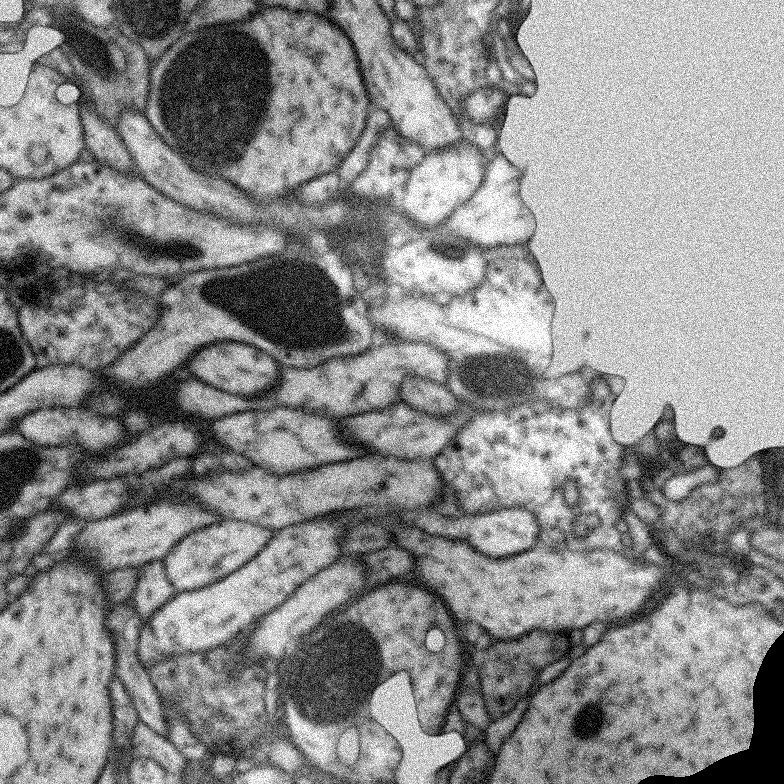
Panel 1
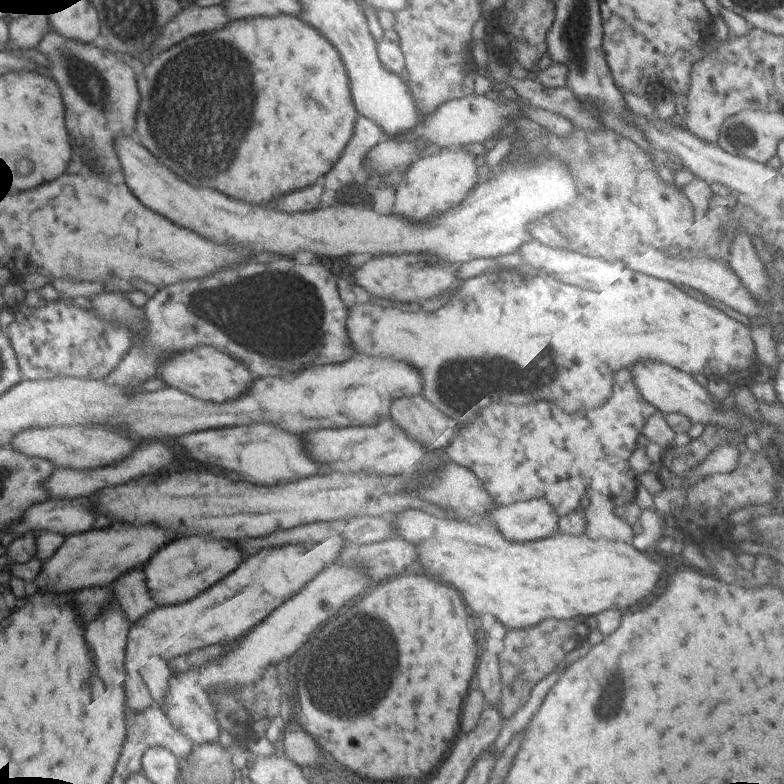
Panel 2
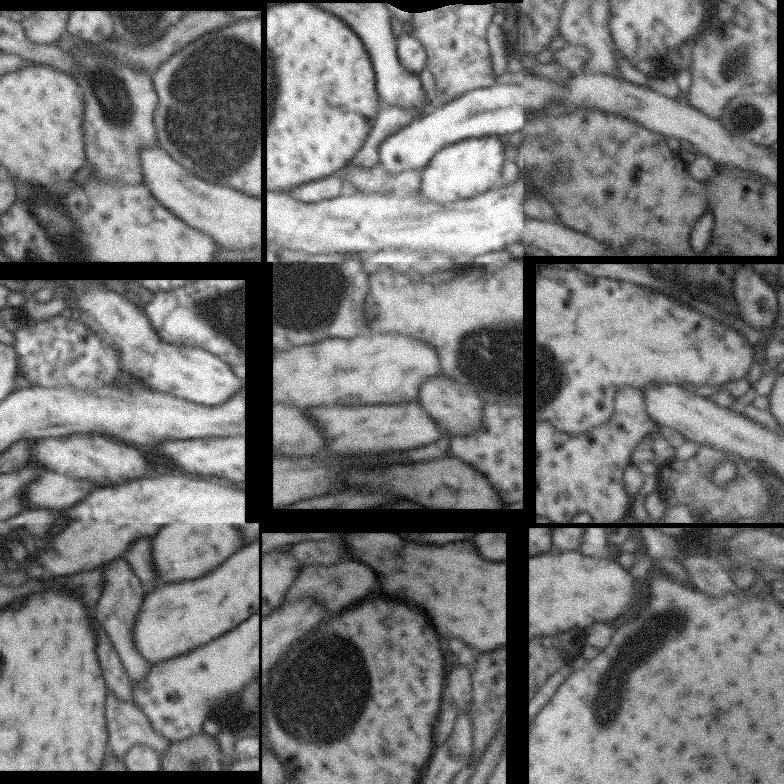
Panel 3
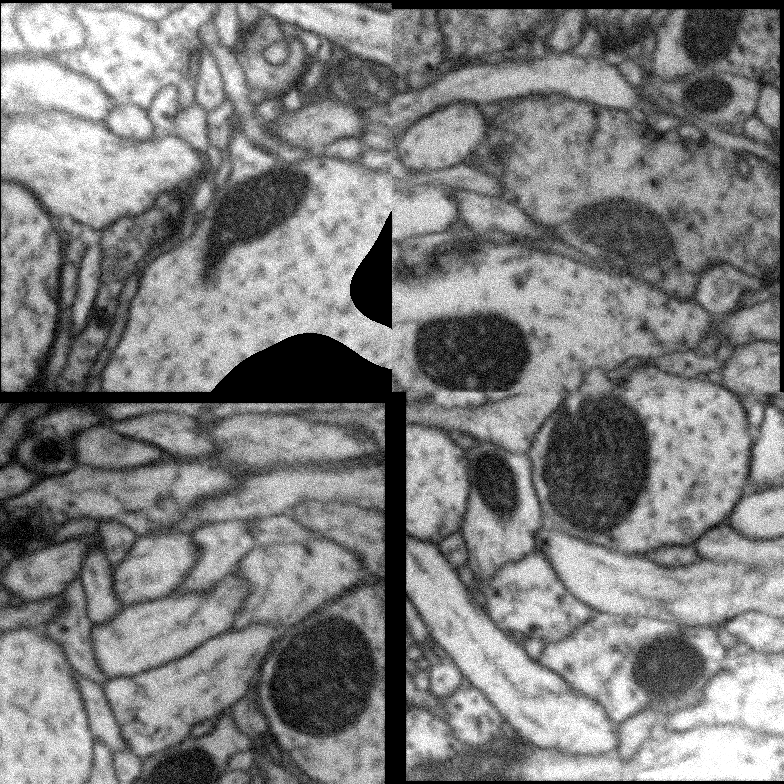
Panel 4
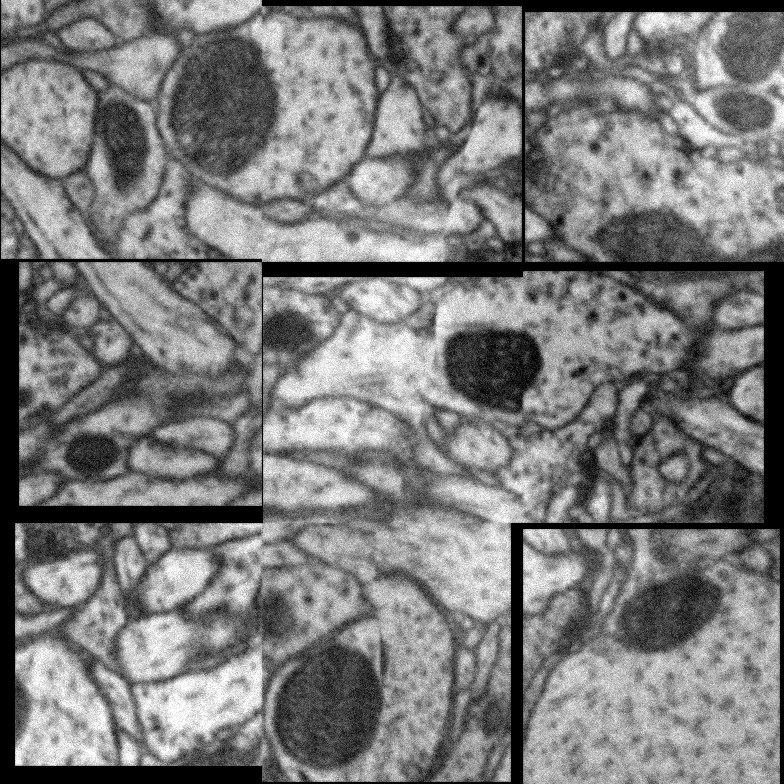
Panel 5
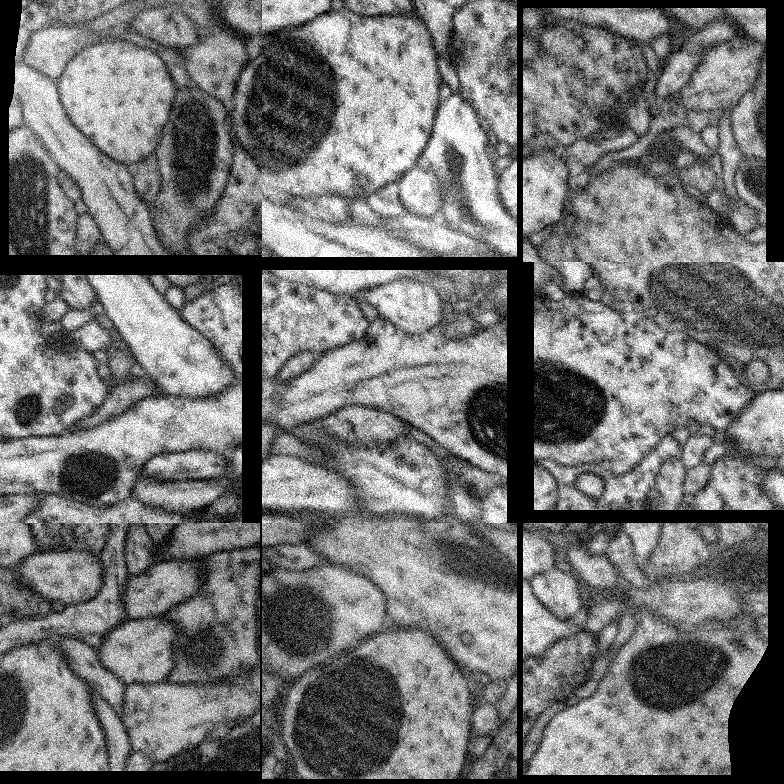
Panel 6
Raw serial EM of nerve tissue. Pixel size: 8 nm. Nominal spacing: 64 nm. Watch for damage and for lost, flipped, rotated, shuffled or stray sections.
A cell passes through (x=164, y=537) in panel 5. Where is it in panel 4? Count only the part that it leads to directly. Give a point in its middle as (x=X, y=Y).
(x=117, y=540)

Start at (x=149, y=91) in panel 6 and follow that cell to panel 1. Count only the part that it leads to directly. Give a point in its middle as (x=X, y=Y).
(x=29, y=115)

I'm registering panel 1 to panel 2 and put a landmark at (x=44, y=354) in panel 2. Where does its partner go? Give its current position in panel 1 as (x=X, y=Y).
(x=59, y=342)

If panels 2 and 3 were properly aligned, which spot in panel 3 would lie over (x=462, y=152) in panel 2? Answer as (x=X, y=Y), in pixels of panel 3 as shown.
(x=482, y=143)

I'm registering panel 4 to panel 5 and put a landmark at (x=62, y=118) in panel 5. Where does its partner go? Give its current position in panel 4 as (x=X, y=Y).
(x=437, y=479)

